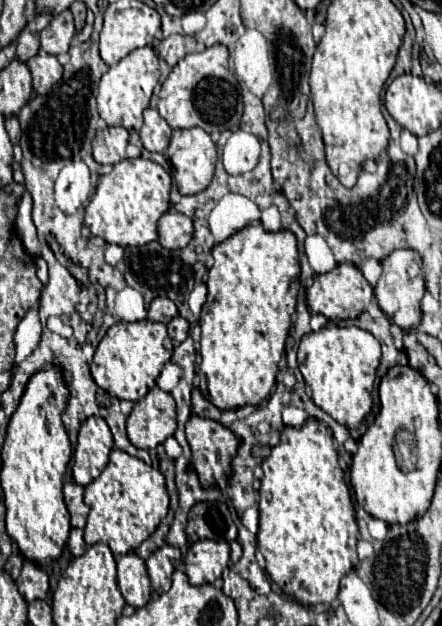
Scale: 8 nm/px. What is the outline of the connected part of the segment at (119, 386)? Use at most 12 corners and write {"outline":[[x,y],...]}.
{"outline":[[164,323],[112,325],[90,369],[136,403],[172,357]]}

